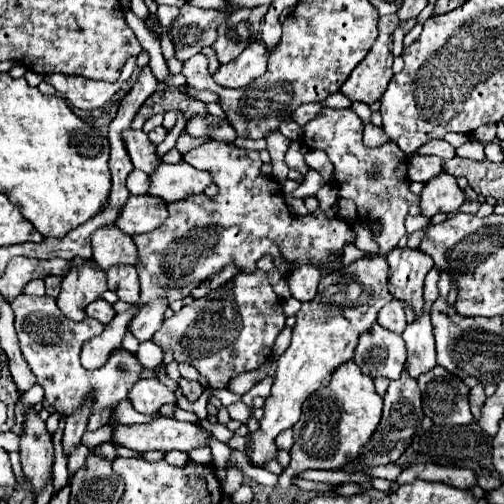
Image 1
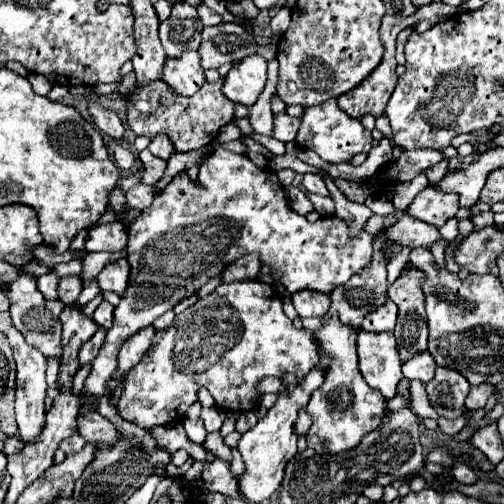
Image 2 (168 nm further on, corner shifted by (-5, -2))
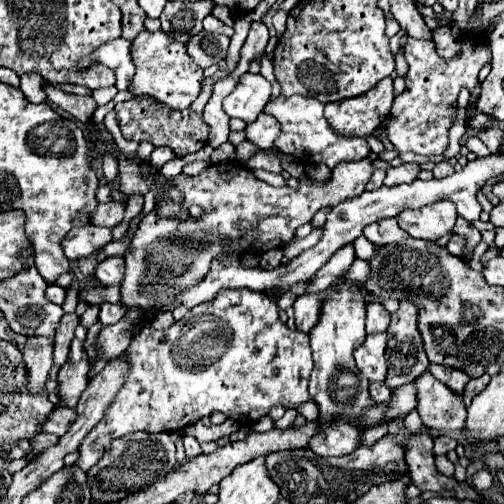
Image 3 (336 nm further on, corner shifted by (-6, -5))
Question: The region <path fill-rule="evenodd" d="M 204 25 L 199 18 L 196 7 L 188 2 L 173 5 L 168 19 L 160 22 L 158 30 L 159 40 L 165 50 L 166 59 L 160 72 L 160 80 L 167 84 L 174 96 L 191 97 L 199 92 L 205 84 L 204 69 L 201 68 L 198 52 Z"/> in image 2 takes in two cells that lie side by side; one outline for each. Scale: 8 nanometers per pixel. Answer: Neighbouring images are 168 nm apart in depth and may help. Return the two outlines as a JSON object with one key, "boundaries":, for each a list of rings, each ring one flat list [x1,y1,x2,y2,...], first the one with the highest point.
{"boundaries":[[[188,2,173,5,169,18,160,22,158,30,166,56,175,58,185,51,198,51,203,29,196,7]],[[185,51,175,58,166,56,160,80,168,85,174,96,187,98,195,95,206,80,199,52]]]}

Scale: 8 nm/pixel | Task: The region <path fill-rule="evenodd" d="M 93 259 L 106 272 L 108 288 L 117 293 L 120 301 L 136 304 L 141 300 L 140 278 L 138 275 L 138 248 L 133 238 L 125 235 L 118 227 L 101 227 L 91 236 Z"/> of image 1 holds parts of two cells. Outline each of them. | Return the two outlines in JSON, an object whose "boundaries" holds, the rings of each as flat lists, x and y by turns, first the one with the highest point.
{"boundaries":[[[101,227,92,234,91,242,93,259,104,272,112,266,138,266,137,244,118,227]],[[112,266,109,271,106,271,108,288,117,293,120,301,126,301,131,304,136,304,141,300,140,278,136,266]]]}

